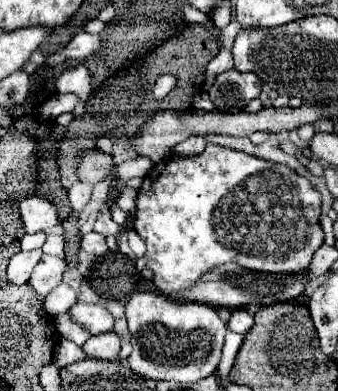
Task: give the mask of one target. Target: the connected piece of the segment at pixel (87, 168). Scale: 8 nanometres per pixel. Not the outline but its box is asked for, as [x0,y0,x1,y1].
[79,150,114,184]

